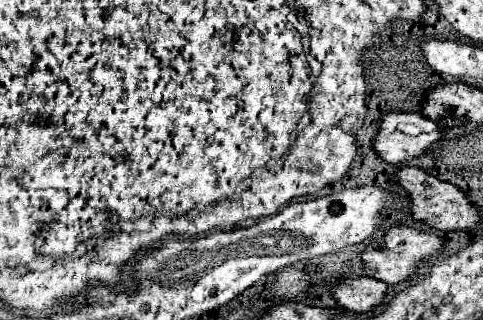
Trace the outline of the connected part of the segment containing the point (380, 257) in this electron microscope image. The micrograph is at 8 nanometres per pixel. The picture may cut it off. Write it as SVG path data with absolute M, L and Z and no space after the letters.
M391 225L385 231L383 247L381 249L365 247L365 251L361 253L361 261L363 261L363 269L367 277L373 277L387 285L395 285L399 281L411 279L415 275L415 267L419 265L419 261L429 257L431 253L439 253L439 249L441 249L441 239L437 235L423 233L405 225Z

